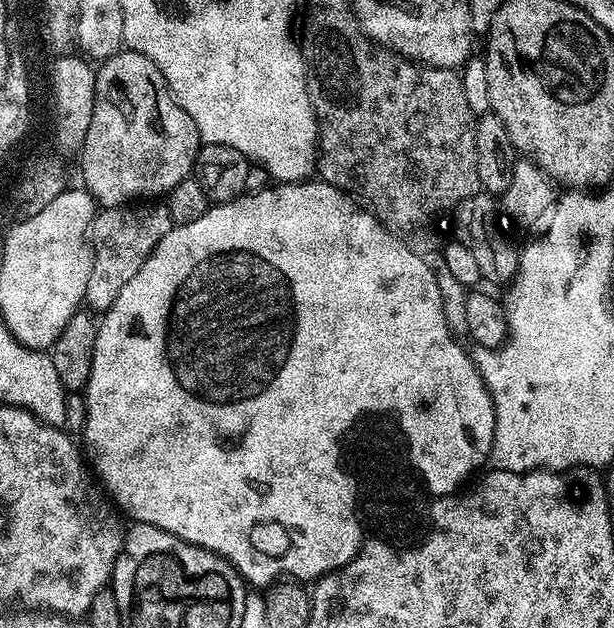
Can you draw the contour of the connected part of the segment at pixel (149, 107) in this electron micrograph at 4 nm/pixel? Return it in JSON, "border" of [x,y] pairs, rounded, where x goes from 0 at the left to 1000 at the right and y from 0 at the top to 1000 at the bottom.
{"border":[[[195,76],[194,83],[184,89],[171,92],[168,99],[155,110],[155,169],[151,170],[151,189],[145,196],[145,209],[135,223],[135,236],[132,248],[135,248],[135,288],[143,307],[155,315],[163,328],[179,330],[184,326],[205,326],[218,322],[221,317],[259,317],[264,311],[277,309],[279,303],[288,298],[288,291],[295,291],[301,283],[313,280],[318,268],[318,250],[324,244],[324,210],[314,196],[314,189],[293,170],[285,161],[279,140],[272,137],[269,119],[262,119],[262,113],[256,107],[256,100],[249,100],[249,94],[243,94],[236,88],[230,88],[221,78]]]}

